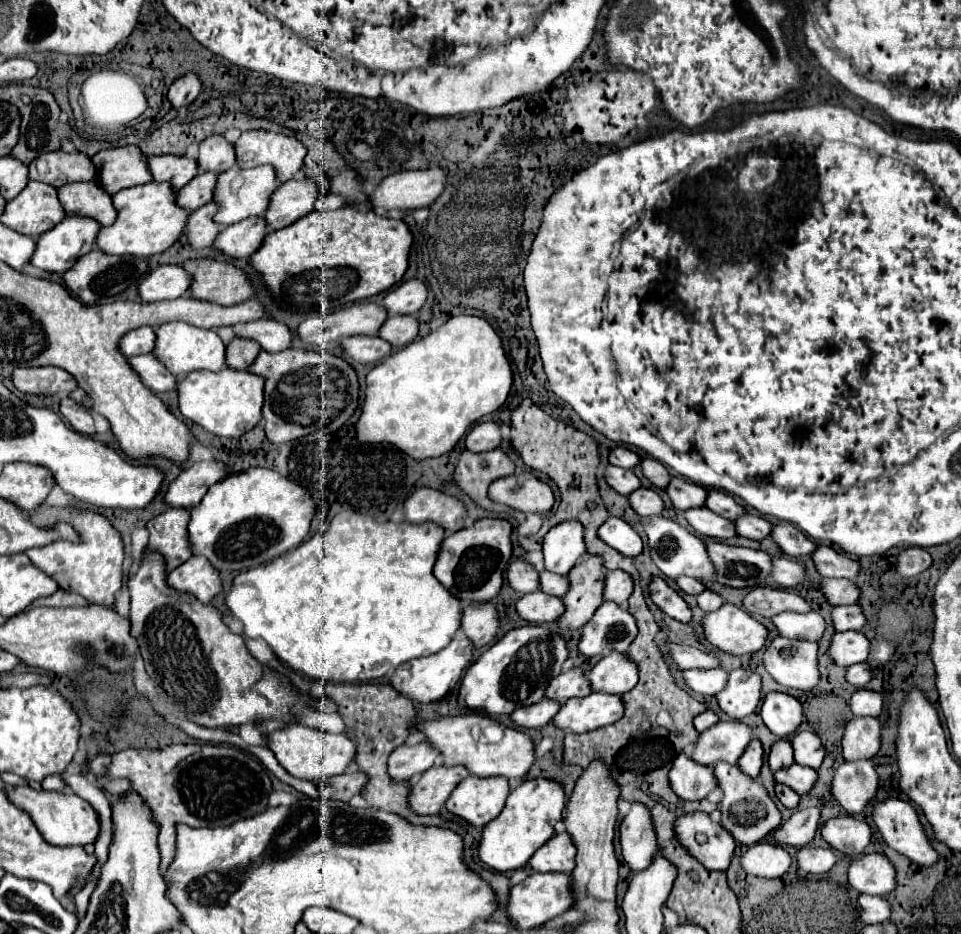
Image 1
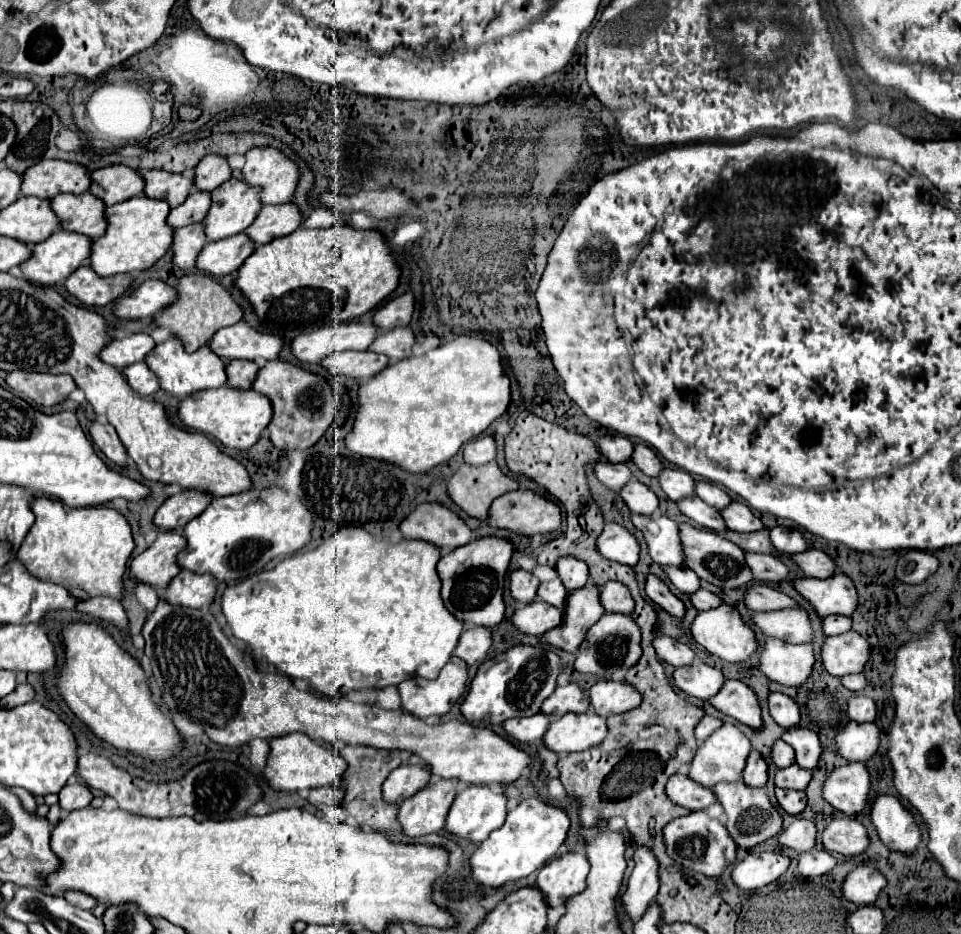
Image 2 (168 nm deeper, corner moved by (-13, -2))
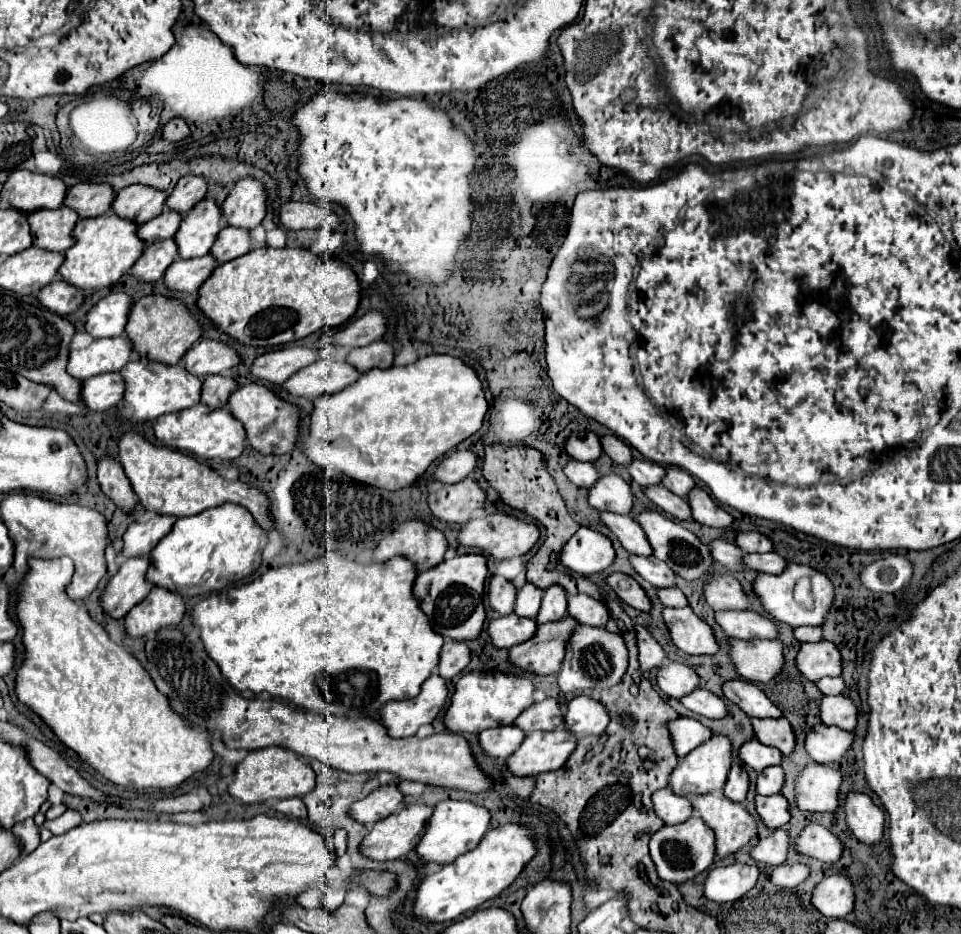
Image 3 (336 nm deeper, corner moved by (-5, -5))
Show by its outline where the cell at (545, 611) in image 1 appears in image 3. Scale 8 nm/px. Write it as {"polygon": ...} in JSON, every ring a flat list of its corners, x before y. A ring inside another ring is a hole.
{"polygon":[[500,615,496,619,490,621,488,625,488,633,494,641,496,647,504,647,510,649,518,643,524,643,526,639,530,639,538,629,536,619,526,619,520,615]]}

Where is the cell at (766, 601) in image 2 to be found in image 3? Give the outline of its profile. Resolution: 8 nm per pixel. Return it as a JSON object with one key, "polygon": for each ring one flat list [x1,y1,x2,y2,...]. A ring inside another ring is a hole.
{"polygon":[[730,575,712,577,704,587,704,599,714,611,750,609,750,601,746,599,742,585,738,583,738,579]]}

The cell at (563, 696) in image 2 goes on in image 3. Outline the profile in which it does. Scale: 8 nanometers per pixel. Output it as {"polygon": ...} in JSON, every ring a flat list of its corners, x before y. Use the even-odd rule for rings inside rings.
{"polygon":[[546,697,540,703,530,705,526,711,520,713,520,717,514,721,516,727,522,731,552,731,558,727,564,727,564,707,558,699]]}

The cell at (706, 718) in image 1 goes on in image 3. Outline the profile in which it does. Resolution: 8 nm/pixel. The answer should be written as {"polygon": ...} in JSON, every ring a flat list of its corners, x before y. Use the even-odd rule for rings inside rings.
{"polygon":[[680,717,674,723,670,723,670,733,674,739,674,749,680,757,688,755,692,749,696,749,700,743,712,737,712,731,708,727,690,717]]}

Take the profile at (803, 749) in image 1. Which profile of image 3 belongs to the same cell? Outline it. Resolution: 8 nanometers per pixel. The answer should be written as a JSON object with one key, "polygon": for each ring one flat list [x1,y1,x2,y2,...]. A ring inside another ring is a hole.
{"polygon":[[752,719,758,741,764,745,772,745,782,751,782,755,792,755,796,749,796,733,792,725,782,719]]}

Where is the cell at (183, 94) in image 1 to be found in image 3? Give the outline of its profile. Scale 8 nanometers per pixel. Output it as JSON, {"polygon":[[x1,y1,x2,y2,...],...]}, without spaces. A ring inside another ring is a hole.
{"polygon":[[170,119,166,125,164,125,164,139,168,141,178,141,178,139,184,139,190,135,190,127,184,119]]}

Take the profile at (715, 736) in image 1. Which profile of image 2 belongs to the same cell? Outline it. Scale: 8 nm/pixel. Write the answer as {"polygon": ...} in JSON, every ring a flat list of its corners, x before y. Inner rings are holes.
{"polygon":[[722,724,698,750,696,750,696,756,688,768,688,776,706,786,706,788,712,788,714,784,718,782,736,782,736,780,742,780,742,768,746,766,746,758,752,750,752,744,750,740,732,724]]}

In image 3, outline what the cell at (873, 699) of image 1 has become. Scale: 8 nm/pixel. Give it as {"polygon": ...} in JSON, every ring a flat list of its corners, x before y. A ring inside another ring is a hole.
{"polygon":[[830,695,830,697,824,697,820,703,820,719,826,725,836,725,840,729,852,731,858,723,858,709,848,697]]}

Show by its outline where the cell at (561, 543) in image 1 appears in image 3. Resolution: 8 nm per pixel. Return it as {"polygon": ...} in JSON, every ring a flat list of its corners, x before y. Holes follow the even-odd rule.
{"polygon":[[554,583,544,593,542,609,540,609,536,621,538,621,538,625,548,623,548,621,558,621,566,613,566,609,568,609,568,593,562,585]]}

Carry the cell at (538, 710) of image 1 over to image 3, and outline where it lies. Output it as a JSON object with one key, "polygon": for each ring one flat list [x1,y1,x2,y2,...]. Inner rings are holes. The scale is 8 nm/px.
{"polygon":[[514,725,508,727,494,727,486,729,478,735,478,741,484,749,486,755,498,757,498,759,508,759,520,745,526,733]]}

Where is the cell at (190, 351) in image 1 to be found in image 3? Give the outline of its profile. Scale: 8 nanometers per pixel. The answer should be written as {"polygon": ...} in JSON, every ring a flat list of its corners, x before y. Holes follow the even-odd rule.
{"polygon":[[138,357,126,363,122,367,122,377,126,381,126,395,124,395,124,407,118,411,120,417,136,421,152,421,164,413,182,411,186,407,192,407,200,403,202,395,202,379,198,375,192,375,182,363,178,365,166,365,150,361,148,357]]}

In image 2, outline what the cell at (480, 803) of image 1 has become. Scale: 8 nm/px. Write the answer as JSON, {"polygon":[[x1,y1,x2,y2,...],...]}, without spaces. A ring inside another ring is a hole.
{"polygon":[[470,786,462,790,448,812,446,832,480,844,488,834,506,820,506,796,486,786]]}

